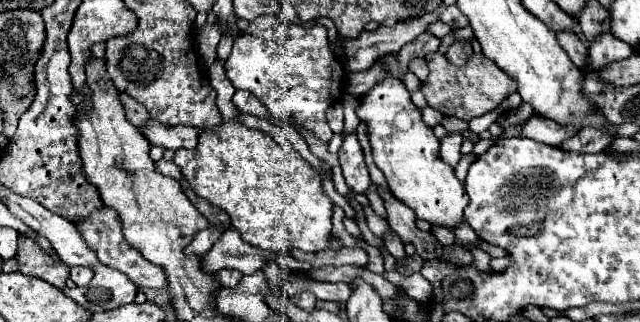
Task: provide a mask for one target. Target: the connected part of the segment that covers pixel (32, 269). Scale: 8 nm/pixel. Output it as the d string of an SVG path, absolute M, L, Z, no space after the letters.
M20 233L18 245L20 245L20 249L16 253L16 261L20 263L20 273L44 279L46 283L50 283L58 289L66 289L66 279L68 279L70 269L64 267L62 261L52 261L36 245L36 241L24 233Z

